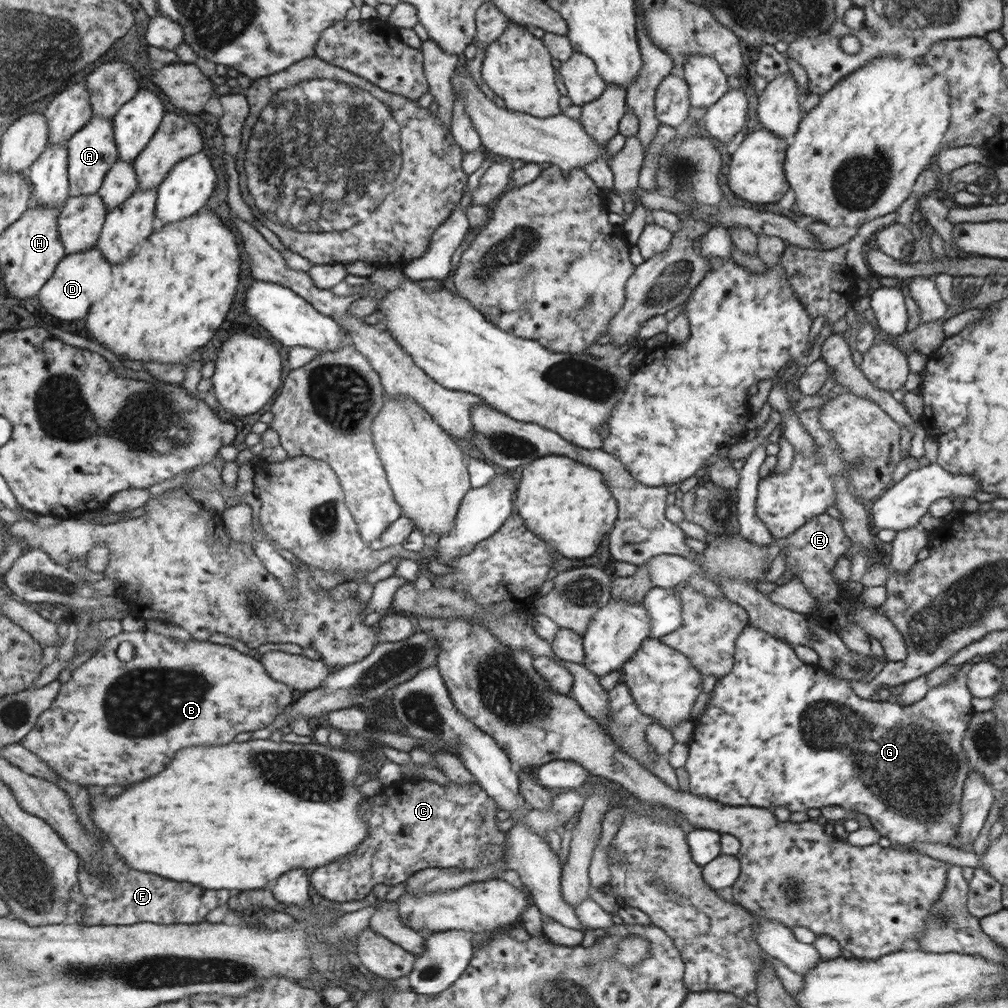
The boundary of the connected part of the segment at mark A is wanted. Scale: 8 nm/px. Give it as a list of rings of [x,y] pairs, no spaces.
[[[94,114],[92,119],[68,140],[67,145],[69,146],[70,196],[97,194],[108,172],[119,159],[114,119],[106,119],[104,116]]]

